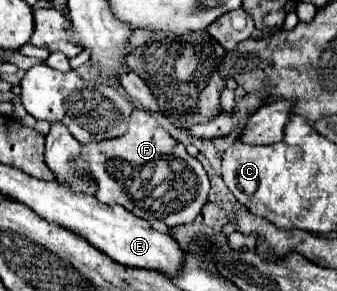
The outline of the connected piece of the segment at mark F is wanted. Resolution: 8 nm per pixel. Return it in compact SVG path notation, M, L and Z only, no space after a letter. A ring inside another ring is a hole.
M136 109L130 115L130 125L128 131L122 137L116 139L104 139L104 141L90 141L82 143L82 153L80 159L88 165L88 175L96 181L96 197L104 203L116 203L122 205L126 211L134 213L136 217L142 217L146 221L164 221L168 227L176 225L186 225L192 223L202 207L208 201L208 191L210 191L210 181L200 165L200 161L184 149L180 141L170 137L170 133L156 121L154 115Z

